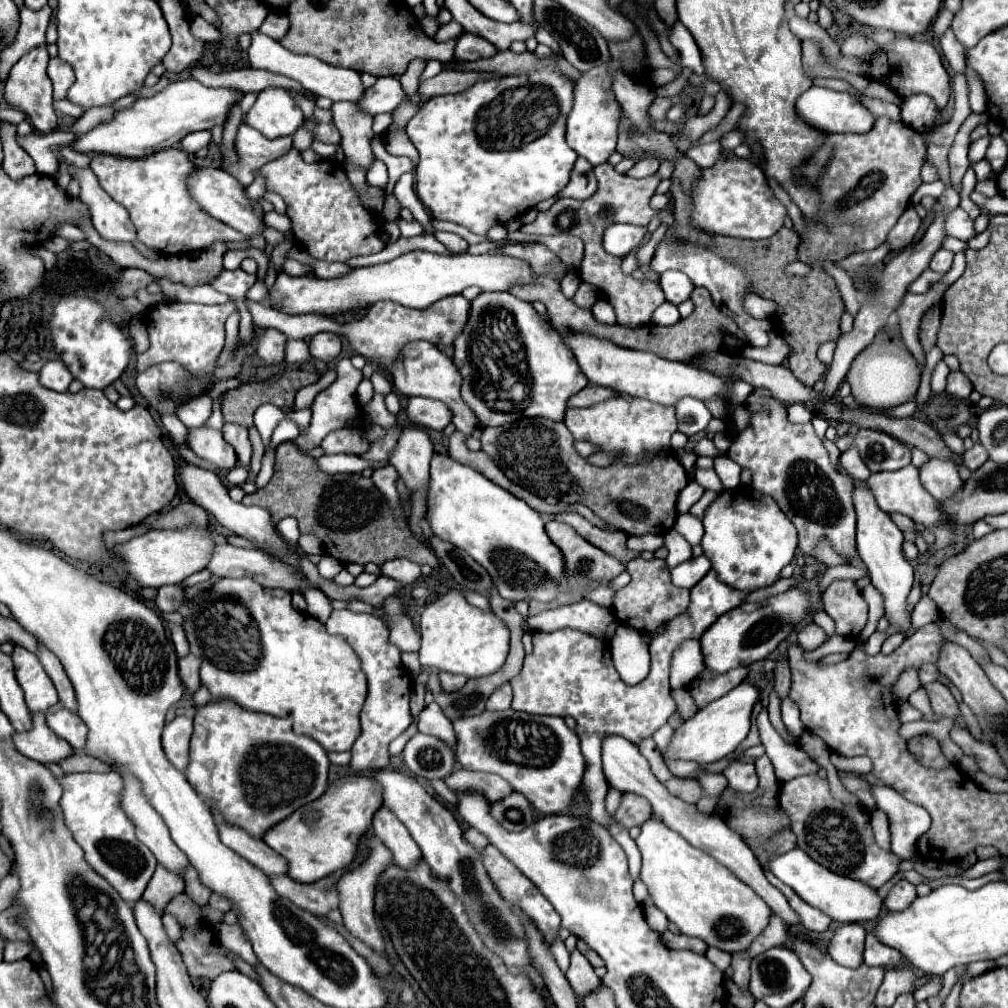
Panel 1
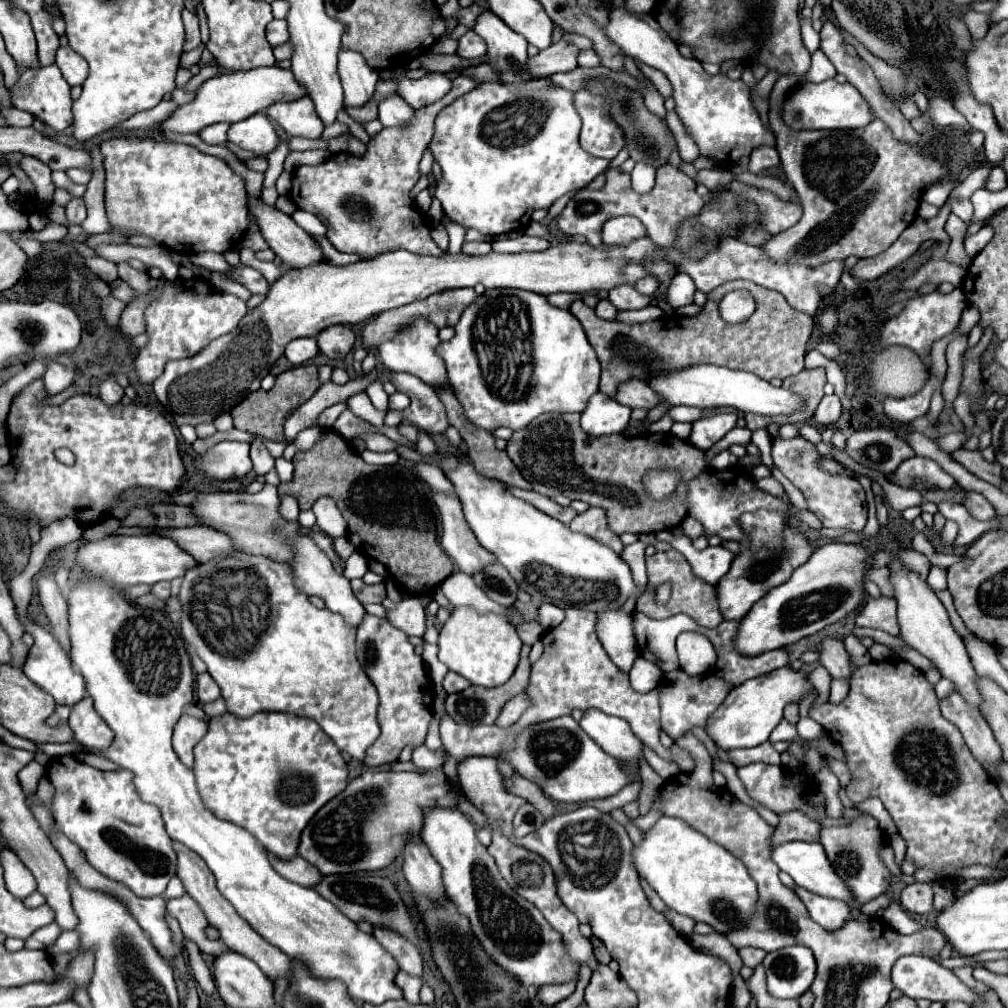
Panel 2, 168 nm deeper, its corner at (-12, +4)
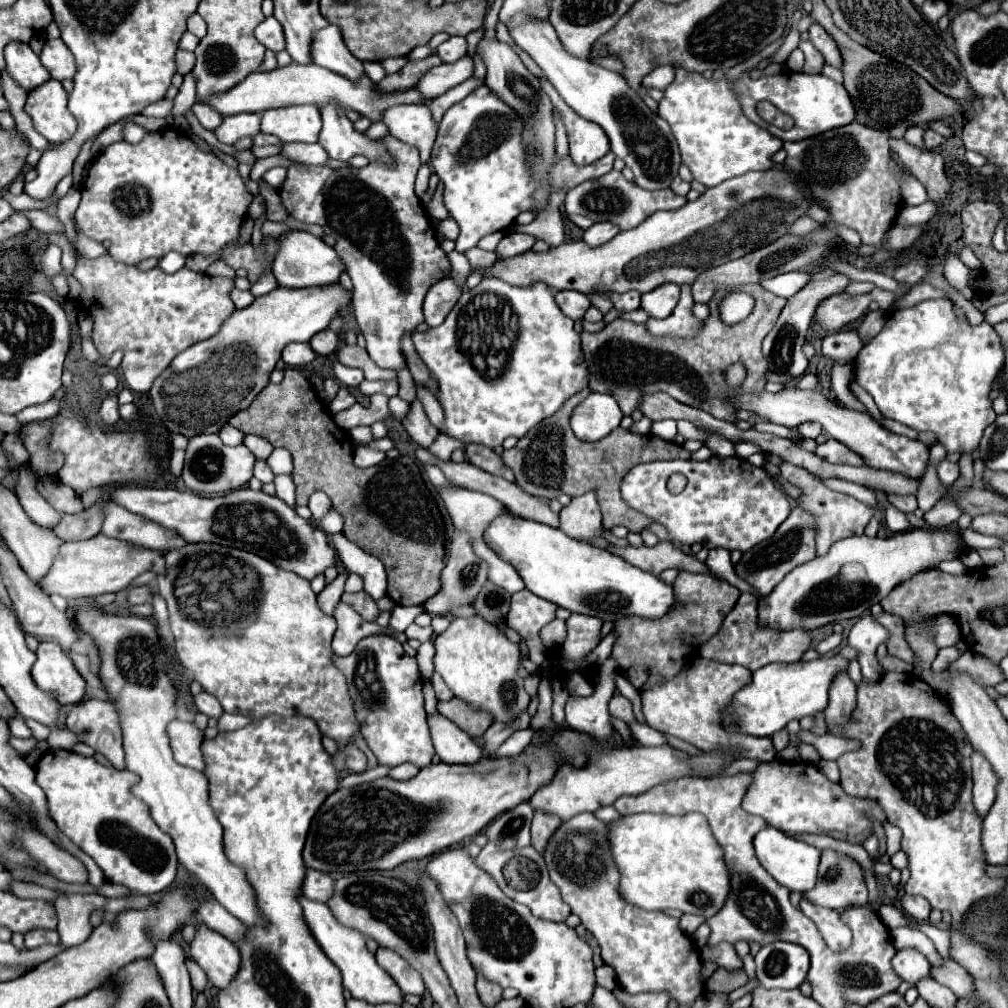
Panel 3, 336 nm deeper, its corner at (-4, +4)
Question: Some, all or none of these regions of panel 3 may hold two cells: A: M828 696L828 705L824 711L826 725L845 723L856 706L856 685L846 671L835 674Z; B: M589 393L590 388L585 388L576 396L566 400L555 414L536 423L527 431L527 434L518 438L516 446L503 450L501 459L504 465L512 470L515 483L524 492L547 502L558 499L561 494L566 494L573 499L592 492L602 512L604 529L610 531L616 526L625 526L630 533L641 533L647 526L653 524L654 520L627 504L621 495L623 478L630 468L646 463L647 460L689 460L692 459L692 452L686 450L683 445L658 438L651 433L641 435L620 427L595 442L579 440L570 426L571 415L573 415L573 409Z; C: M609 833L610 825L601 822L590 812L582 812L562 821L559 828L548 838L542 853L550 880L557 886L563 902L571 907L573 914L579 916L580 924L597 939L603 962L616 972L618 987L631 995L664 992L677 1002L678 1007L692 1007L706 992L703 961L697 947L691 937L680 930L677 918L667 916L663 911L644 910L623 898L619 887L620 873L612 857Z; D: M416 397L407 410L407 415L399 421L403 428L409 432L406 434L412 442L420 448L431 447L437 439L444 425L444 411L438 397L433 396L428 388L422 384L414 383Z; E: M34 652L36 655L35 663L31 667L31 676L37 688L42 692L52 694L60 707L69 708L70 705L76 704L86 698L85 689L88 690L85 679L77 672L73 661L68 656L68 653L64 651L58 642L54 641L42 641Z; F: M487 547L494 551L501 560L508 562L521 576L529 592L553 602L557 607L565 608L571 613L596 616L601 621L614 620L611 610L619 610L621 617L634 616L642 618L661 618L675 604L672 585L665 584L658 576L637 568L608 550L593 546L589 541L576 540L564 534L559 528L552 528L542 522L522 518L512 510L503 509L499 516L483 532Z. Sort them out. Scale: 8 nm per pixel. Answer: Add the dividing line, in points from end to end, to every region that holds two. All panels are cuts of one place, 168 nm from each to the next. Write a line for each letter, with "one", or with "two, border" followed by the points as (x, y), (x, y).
A: one
B: one
C: one
D: two, border (418, 397), (428, 419), (440, 431)
E: one
F: one

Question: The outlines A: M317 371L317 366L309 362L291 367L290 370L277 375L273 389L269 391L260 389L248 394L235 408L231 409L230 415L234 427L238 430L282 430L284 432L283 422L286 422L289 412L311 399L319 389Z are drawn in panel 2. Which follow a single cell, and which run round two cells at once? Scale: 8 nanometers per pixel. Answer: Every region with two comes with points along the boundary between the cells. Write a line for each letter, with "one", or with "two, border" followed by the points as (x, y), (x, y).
A: one

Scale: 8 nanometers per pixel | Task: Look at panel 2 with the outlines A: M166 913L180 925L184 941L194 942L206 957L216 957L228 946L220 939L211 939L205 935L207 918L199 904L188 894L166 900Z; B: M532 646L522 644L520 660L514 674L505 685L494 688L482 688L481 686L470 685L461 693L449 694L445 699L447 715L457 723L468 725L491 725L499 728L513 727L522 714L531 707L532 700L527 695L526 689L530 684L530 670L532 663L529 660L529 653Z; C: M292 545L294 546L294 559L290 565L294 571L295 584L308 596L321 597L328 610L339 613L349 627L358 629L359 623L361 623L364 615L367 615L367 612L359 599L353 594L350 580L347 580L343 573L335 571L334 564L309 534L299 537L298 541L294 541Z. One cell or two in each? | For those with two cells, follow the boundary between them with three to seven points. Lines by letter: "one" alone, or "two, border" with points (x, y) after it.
A: one
B: two, border (525, 693), (517, 693), (500, 710), (494, 721), (495, 723)
C: one

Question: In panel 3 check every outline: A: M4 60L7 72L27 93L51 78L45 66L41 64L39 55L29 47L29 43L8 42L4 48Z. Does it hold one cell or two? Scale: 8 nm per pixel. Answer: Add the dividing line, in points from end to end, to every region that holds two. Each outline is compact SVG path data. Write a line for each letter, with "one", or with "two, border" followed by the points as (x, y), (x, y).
A: one

